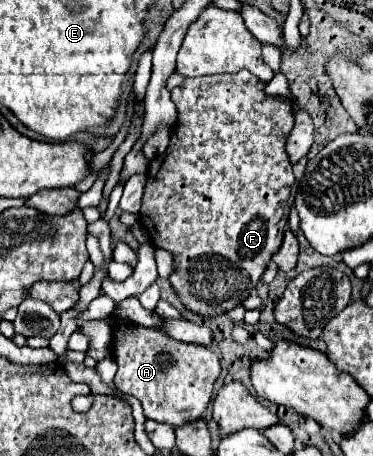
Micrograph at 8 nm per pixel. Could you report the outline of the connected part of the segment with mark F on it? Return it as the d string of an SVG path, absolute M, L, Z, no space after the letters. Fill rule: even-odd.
M241 70L237 74L215 74L215 76L185 78L183 84L173 88L173 92L171 92L171 100L175 102L177 112L179 112L179 124L173 128L169 148L165 152L165 158L163 158L157 174L153 178L147 178L139 220L147 228L147 234L149 234L151 242L157 248L163 248L163 250L173 254L173 272L169 276L169 282L173 284L173 290L175 290L177 298L181 300L181 304L189 312L195 312L195 314L201 314L201 316L225 314L231 308L239 306L249 296L249 292L261 280L271 256L279 250L283 234L285 234L285 226L287 226L287 220L289 220L291 186L295 182L295 176L293 176L293 170L291 170L289 156L285 152L285 140L287 140L287 136L293 128L293 114L291 114L293 102L265 96L263 88L265 88L265 82L257 80L257 76L253 76L251 72L245 72L245 70Z

